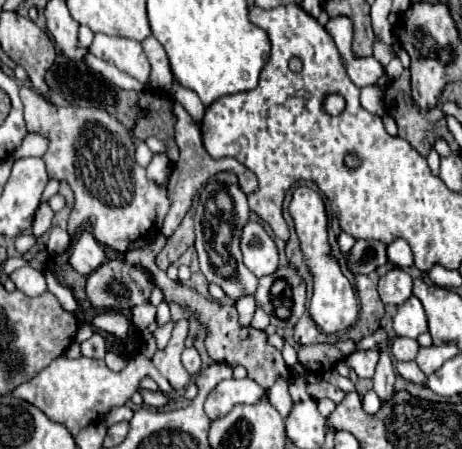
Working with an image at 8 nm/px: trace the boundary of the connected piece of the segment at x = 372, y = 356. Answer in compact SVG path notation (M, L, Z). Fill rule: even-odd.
M360 350L350 354L350 358L344 360L356 374L358 378L372 378L374 368L378 364L378 352L376 350Z

